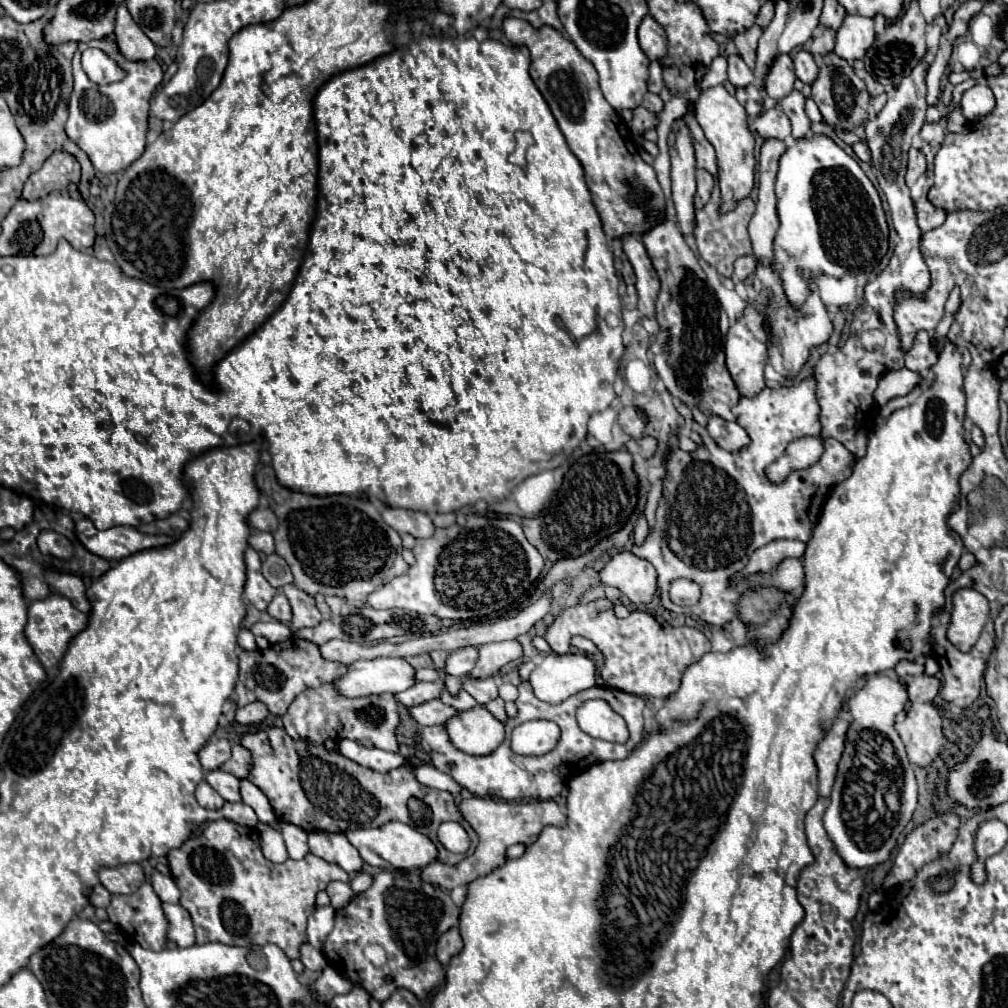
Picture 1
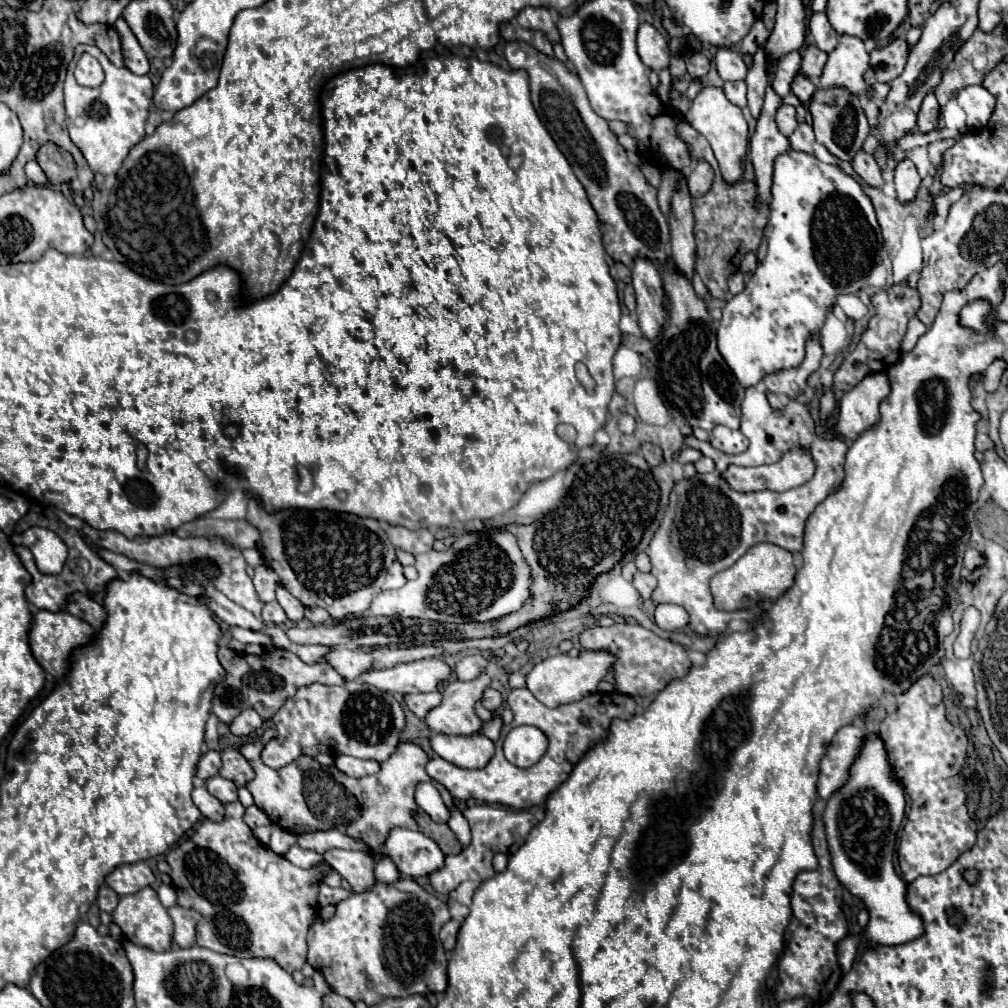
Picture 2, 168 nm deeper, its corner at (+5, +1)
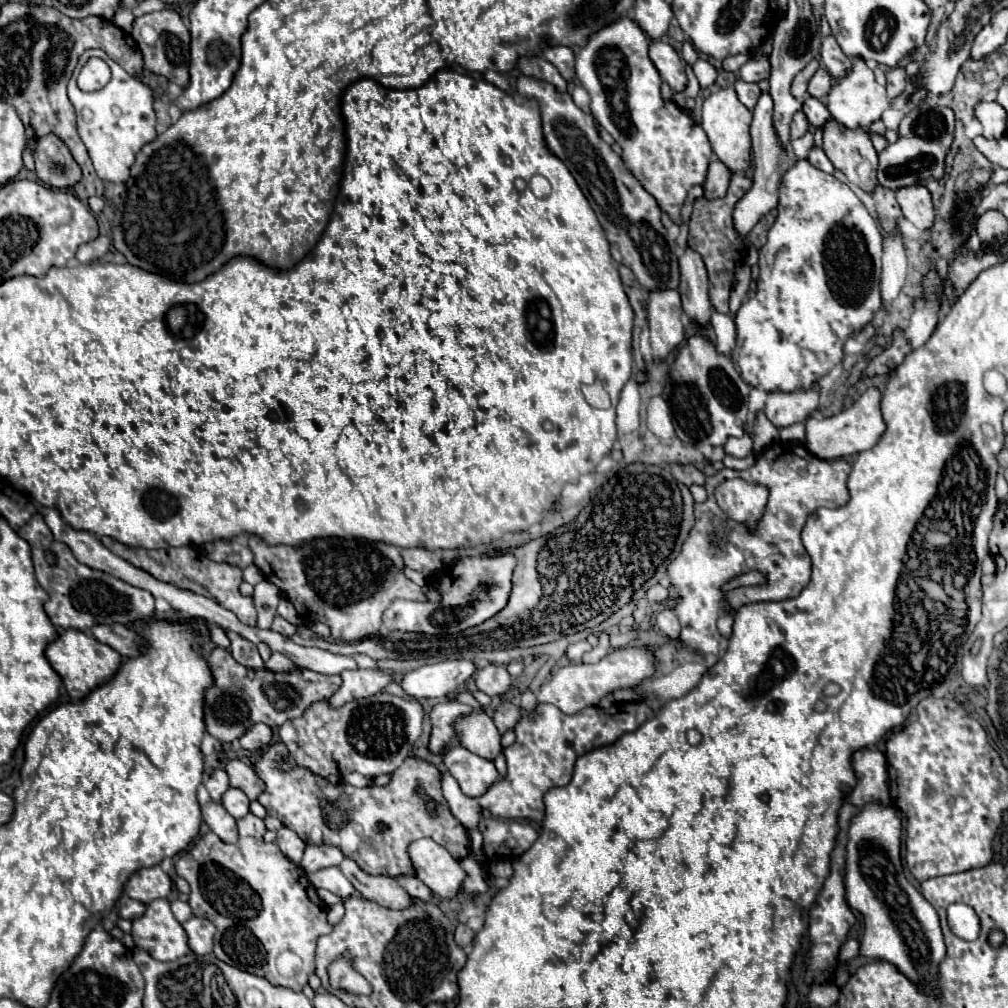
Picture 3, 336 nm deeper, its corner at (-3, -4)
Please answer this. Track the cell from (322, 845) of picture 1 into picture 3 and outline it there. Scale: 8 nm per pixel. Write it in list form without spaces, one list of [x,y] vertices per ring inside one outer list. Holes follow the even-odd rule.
[[[346,857],[340,863],[342,873],[350,879],[356,891],[360,891],[362,897],[376,901],[378,905],[386,905],[390,909],[404,909],[412,903],[412,897],[396,883],[396,879],[386,875],[370,875],[358,867],[358,863],[350,857]]]

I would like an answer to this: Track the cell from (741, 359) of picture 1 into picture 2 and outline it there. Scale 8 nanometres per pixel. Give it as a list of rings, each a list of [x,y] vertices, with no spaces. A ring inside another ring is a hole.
[[[788,150],[782,156],[778,156],[778,160],[774,162],[774,184],[772,184],[770,218],[768,218],[768,224],[764,228],[762,244],[758,248],[758,268],[756,268],[754,276],[750,278],[750,282],[746,284],[746,288],[740,294],[736,294],[732,300],[726,302],[726,306],[722,308],[722,320],[720,320],[720,328],[718,328],[718,350],[720,350],[722,358],[726,360],[726,364],[730,366],[730,370],[734,372],[734,376],[738,378],[738,382],[744,388],[750,388],[750,386],[758,384],[768,374],[800,366],[802,360],[804,360],[804,354],[806,354],[804,352],[806,342],[820,334],[820,330],[824,326],[824,320],[826,320],[826,314],[836,304],[836,296],[840,296],[840,294],[856,294],[858,290],[864,288],[864,284],[866,284],[864,278],[870,274],[870,270],[878,262],[880,248],[882,248],[882,234],[880,234],[880,226],[876,222],[876,214],[874,214],[874,208],[872,208],[872,202],[868,200],[868,196],[862,192],[862,186],[854,178],[844,174],[838,166],[824,164],[816,156],[810,156],[810,154],[804,154],[804,152]]]

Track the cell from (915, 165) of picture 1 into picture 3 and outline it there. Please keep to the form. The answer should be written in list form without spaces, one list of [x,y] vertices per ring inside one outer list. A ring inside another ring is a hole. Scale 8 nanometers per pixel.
[[[910,185],[896,191],[896,201],[902,209],[902,215],[912,221],[918,229],[930,229],[934,223],[934,207],[930,191],[924,185]]]

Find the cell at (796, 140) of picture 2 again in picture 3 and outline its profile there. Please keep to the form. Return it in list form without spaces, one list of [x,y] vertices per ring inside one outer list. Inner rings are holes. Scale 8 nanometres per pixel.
[[[814,145],[814,147],[810,149],[808,161],[810,161],[816,169],[822,169],[822,171],[826,171],[826,173],[834,173],[834,165],[830,163],[830,159],[826,157],[826,153],[824,153],[822,147],[816,147],[816,145]]]

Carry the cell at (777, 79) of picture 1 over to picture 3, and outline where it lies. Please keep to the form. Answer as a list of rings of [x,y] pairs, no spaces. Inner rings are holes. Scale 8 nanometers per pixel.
[[[812,59],[812,61],[806,65],[806,69],[802,69],[802,71],[794,77],[794,81],[792,81],[792,95],[794,95],[798,101],[802,101],[802,99],[806,97],[808,81],[812,79],[812,75],[816,73],[818,67],[820,67],[820,63],[818,63],[816,59]]]

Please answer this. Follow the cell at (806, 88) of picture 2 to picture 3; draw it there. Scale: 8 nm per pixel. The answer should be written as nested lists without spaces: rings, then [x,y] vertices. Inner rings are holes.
[[[810,95],[804,101],[804,113],[814,127],[822,127],[830,119],[830,111],[826,109],[826,105],[822,101],[818,101],[816,97],[810,97]]]

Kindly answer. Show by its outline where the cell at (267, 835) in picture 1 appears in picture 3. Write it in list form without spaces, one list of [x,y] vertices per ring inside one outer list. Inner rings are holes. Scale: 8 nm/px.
[[[282,827],[278,829],[278,839],[276,839],[276,845],[280,847],[280,851],[294,863],[300,863],[302,861],[302,853],[306,849],[306,843],[294,833],[290,831],[288,827]]]

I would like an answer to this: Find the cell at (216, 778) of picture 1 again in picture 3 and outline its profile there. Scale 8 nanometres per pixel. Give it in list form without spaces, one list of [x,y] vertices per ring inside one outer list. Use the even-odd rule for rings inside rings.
[[[230,787],[230,789],[222,795],[222,805],[224,805],[224,809],[226,809],[234,819],[240,819],[240,817],[244,817],[244,815],[248,813],[250,801],[248,801],[248,797],[246,797],[240,789]]]

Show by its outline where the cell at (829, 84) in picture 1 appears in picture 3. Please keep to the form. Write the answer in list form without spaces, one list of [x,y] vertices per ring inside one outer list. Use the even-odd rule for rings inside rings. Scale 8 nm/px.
[[[828,119],[824,125],[824,153],[828,155],[828,159],[832,161],[832,165],[836,169],[840,169],[846,179],[852,185],[858,185],[862,191],[872,193],[878,179],[876,179],[876,169],[878,169],[878,155],[874,151],[870,133],[866,129],[846,129],[842,125],[838,125],[834,119]]]

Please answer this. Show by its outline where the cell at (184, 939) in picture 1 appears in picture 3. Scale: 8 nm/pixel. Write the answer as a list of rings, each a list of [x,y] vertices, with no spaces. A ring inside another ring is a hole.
[[[190,917],[186,923],[182,923],[182,927],[188,935],[188,945],[194,953],[206,955],[212,951],[212,935],[216,933],[216,927],[212,921]]]

